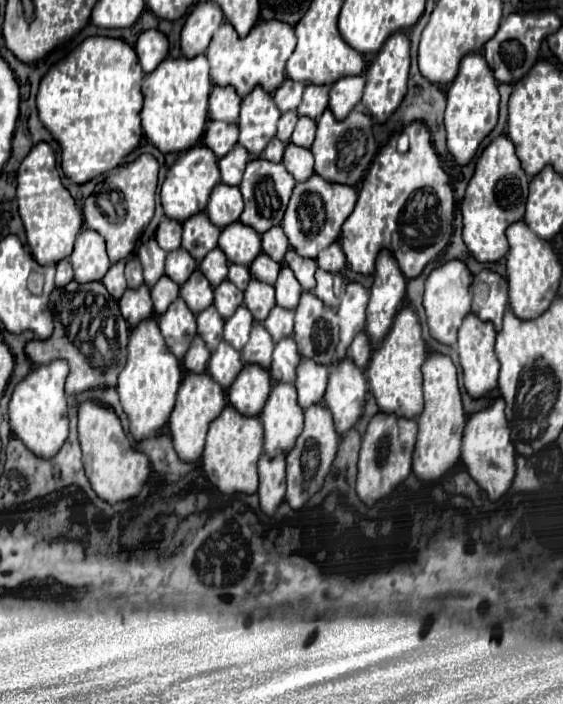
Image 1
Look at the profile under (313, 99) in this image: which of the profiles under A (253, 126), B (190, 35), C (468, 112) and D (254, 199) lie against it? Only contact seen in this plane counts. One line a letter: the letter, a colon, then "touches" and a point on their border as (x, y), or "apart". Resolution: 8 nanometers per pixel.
A: apart
B: apart
C: apart
D: apart

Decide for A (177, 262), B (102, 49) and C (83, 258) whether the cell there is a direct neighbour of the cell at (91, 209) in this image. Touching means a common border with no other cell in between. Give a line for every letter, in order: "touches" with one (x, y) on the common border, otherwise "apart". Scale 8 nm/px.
A: apart
B: touches (114, 167)
C: touches (104, 240)

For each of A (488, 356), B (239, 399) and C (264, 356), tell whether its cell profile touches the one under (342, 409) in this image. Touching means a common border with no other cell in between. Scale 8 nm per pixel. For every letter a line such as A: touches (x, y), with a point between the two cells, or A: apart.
A: apart
B: apart
C: apart

